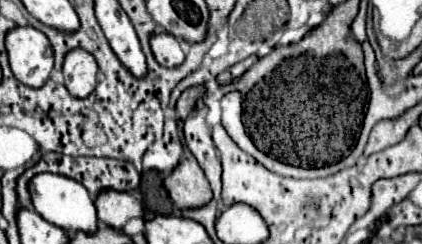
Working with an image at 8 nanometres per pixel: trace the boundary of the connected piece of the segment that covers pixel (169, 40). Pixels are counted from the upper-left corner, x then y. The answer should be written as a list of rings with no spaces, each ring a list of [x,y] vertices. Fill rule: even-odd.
[[[165,31],[163,33],[153,33],[149,43],[151,43],[151,51],[153,51],[159,65],[175,67],[175,65],[183,63],[185,53],[183,53],[179,41],[171,33],[165,33]]]

